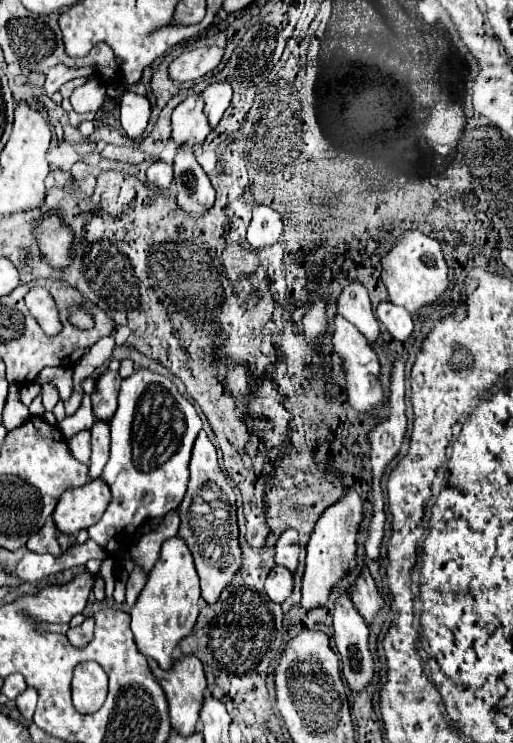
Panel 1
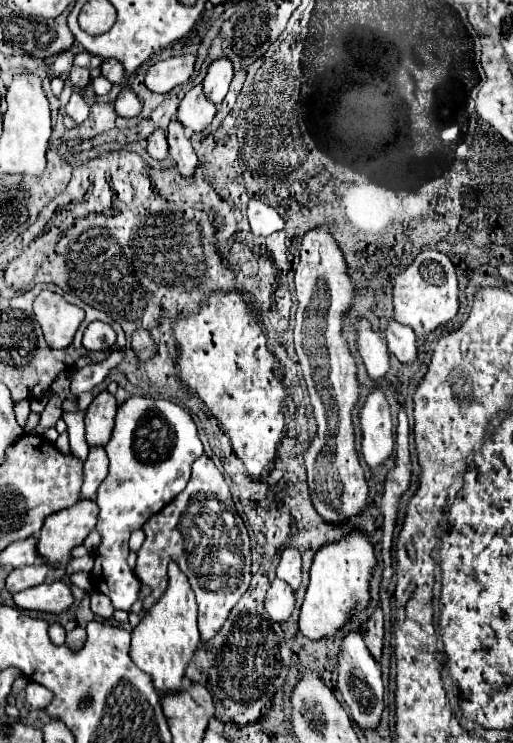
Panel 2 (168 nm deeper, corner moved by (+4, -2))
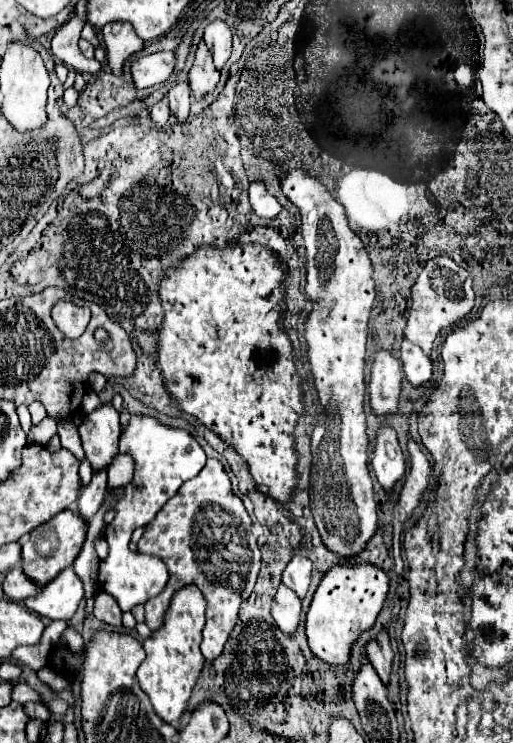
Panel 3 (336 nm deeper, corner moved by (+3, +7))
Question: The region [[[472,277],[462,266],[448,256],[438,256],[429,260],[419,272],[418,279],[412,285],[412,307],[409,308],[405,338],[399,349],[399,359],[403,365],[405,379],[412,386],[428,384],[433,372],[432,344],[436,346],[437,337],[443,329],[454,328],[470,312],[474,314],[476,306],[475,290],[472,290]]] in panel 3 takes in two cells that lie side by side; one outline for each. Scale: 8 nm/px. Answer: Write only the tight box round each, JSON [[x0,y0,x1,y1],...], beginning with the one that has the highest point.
[[405,256,476,357],[398,337,434,386]]

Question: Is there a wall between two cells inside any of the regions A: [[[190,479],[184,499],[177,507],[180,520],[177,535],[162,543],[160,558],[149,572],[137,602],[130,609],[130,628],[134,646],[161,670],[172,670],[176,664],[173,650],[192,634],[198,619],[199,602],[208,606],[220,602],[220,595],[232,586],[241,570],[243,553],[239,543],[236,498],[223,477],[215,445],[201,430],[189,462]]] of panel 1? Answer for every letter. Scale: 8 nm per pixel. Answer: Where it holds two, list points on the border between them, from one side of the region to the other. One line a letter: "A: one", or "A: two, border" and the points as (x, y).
A: two, border (176, 536), (184, 542), (192, 557), (193, 568), (199, 581), (199, 597), (201, 600)

